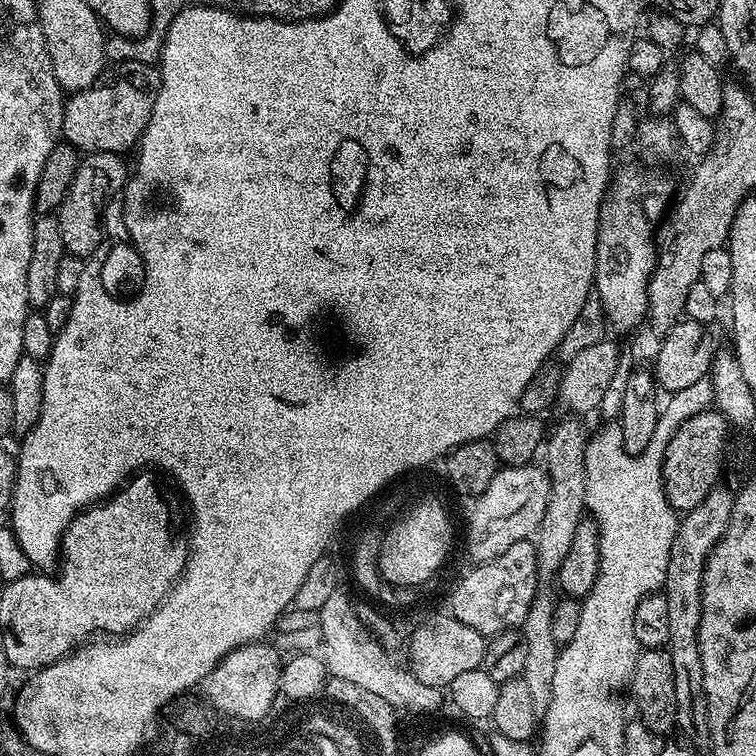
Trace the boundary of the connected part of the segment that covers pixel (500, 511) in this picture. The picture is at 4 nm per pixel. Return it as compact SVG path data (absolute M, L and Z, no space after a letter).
M535 463L513 468L501 467L484 493L471 501L472 509L468 512L468 552L473 556L473 561L493 560L506 554L514 542L529 539L540 527L546 506L550 506L550 478L543 467L536 467Z

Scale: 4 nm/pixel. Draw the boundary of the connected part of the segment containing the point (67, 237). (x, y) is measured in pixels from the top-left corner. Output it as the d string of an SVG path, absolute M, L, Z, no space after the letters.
M89 152L79 161L76 173L66 187L64 200L58 207L64 251L69 256L88 258L102 243L100 237L100 208L96 205L96 184L128 183L130 168L124 165L125 157L115 152Z

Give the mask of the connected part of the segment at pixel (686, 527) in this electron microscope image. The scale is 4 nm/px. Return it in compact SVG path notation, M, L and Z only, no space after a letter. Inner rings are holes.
M717 486L710 490L710 494L706 498L702 498L702 502L698 502L698 506L694 506L694 510L683 513L682 519L679 521L679 528L677 534L674 535L673 546L670 549L669 566L666 570L666 578L662 587L662 594L666 598L666 610L670 610L670 638L666 645L668 657L672 660L674 666L674 702L676 703L676 728L679 731L684 731L689 736L687 739L690 741L691 747L697 753L707 753L710 748L710 741L708 738L708 702L706 694L704 693L704 671L702 670L702 658L700 657L700 619L702 618L702 586L704 585L704 568L708 565L708 555L714 550L714 546L722 538L722 534L726 534L726 526L730 526L730 518L734 510L734 502L736 501L733 489L723 488Z

